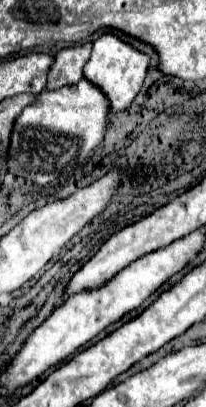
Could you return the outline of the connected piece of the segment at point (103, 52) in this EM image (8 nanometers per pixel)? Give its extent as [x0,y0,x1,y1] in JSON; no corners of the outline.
[83,32,149,112]

